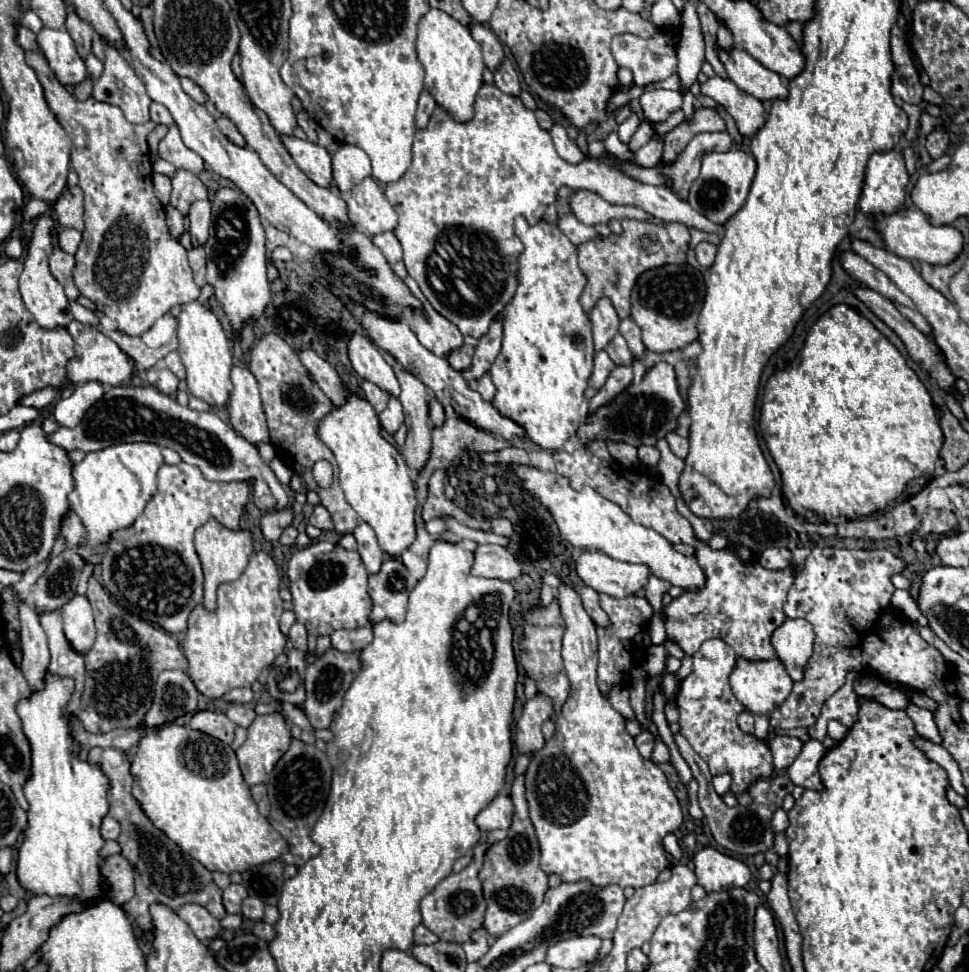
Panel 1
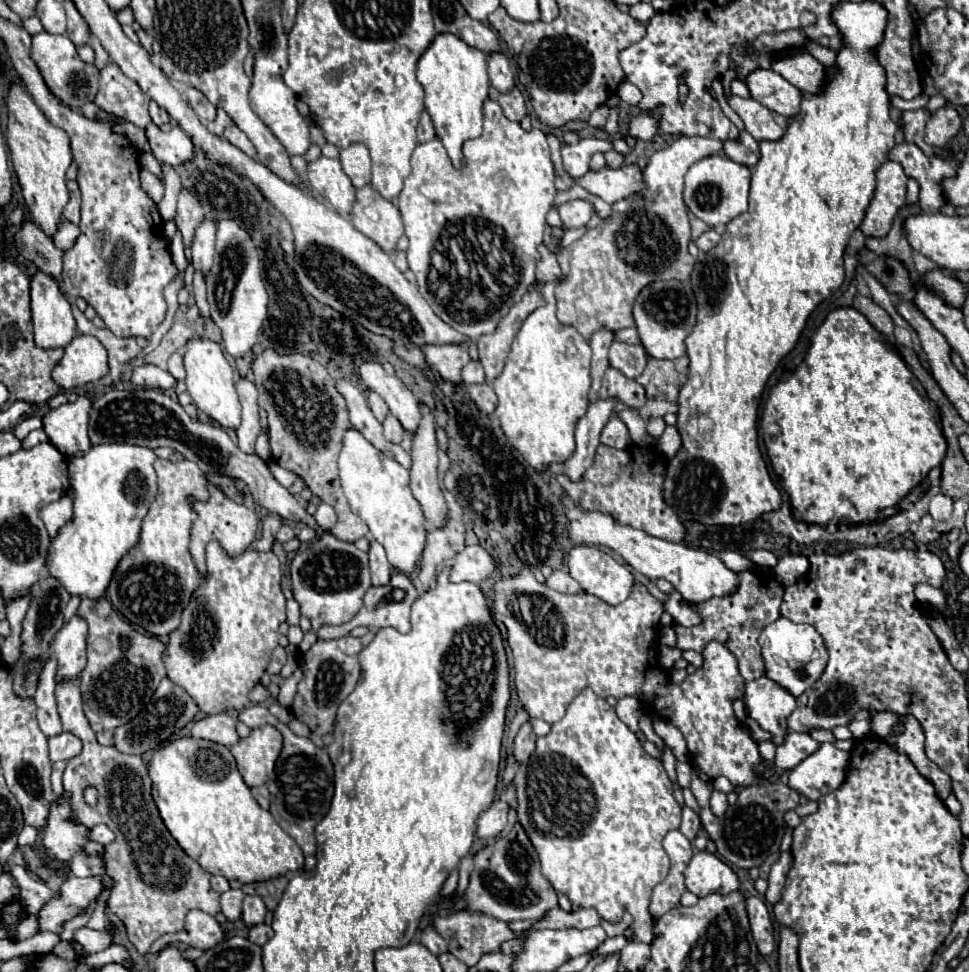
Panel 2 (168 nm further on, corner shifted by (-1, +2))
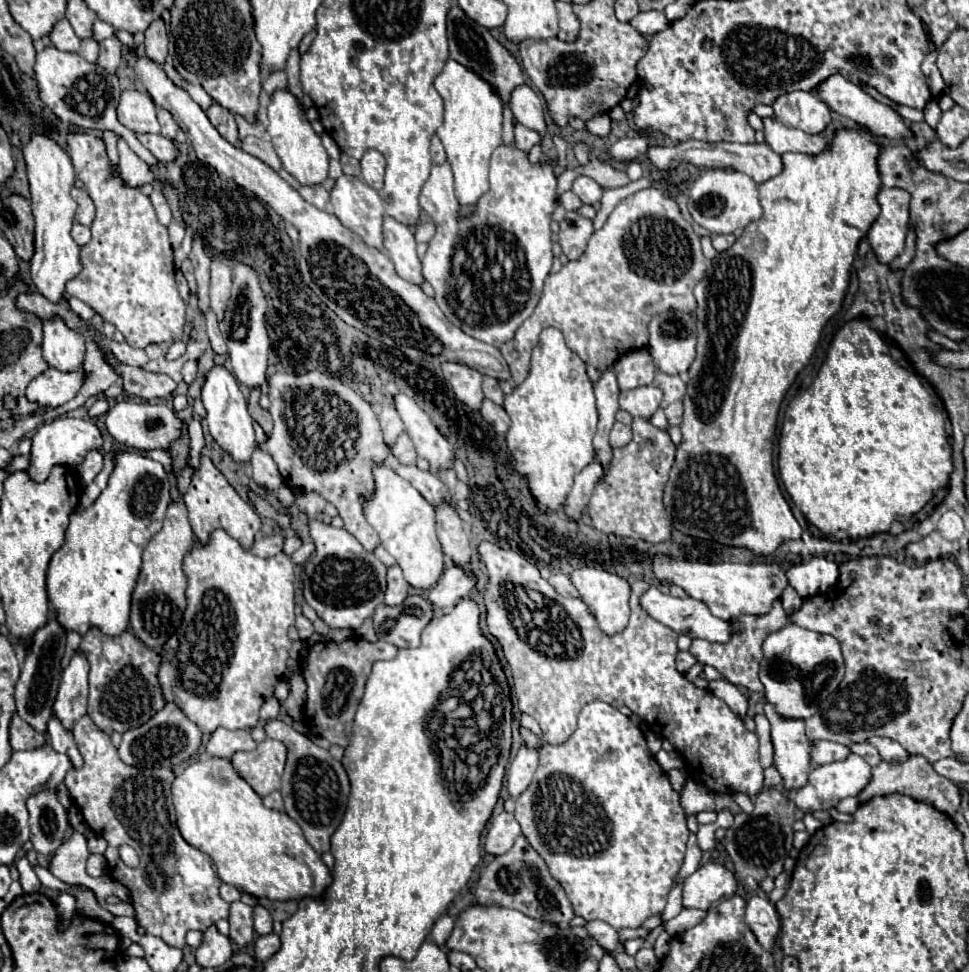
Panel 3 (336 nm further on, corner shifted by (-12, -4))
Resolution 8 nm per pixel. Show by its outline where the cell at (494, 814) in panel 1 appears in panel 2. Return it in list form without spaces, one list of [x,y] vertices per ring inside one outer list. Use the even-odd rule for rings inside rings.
[[[496,799],[480,817],[478,817],[478,837],[480,839],[494,839],[504,827],[508,817],[508,803],[502,799]]]

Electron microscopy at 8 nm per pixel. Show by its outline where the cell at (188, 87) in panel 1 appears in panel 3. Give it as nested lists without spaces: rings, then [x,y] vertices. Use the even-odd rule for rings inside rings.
[[[213,105],[213,107],[209,107],[209,111],[207,111],[207,117],[209,117],[209,121],[211,121],[211,125],[231,143],[231,145],[235,145],[235,147],[239,147],[239,135],[237,135],[237,125],[235,125],[235,119],[233,119],[233,115],[225,109],[225,107],[221,107],[221,105]]]

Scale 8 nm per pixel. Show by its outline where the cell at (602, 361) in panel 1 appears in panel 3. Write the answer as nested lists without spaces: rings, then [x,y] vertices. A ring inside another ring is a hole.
[[[649,385],[649,387],[637,387],[631,391],[623,391],[619,395],[619,405],[621,409],[629,411],[633,417],[649,419],[659,409],[661,399],[663,399],[661,389],[657,389],[655,385]]]

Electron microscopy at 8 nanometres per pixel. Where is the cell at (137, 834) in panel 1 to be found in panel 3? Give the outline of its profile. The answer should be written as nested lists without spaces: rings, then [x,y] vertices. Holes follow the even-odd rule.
[[[87,715],[81,717],[73,729],[75,743],[79,745],[85,763],[81,769],[67,773],[65,785],[89,829],[95,835],[105,837],[109,843],[105,851],[107,875],[133,893],[135,917],[149,935],[185,949],[187,931],[205,931],[219,919],[227,919],[229,905],[219,895],[221,879],[217,877],[211,857],[189,845],[177,829],[171,803],[171,783],[175,773],[169,767],[137,769],[125,765],[109,735],[99,731]],[[121,845],[131,845],[139,853],[141,863],[137,869],[131,869],[121,861]]]

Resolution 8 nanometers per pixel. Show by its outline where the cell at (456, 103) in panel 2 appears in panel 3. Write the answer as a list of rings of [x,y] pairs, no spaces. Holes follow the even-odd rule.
[[[453,59],[445,63],[441,75],[435,79],[435,89],[445,101],[445,121],[437,135],[455,177],[455,195],[461,205],[473,205],[489,191],[489,159],[495,147],[501,145],[503,105],[487,81]]]

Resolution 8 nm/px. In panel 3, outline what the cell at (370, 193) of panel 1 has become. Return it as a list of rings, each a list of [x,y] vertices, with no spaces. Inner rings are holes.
[[[385,217],[383,221],[383,239],[389,259],[393,261],[397,273],[409,283],[421,285],[425,281],[421,273],[421,261],[417,257],[417,243],[411,227]]]

